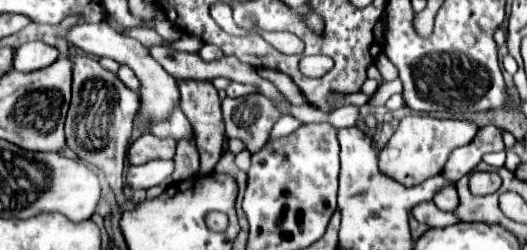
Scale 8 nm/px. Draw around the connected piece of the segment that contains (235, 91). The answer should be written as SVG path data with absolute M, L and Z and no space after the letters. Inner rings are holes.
M229 83L229 87L225 89L227 97L243 97L249 93L257 93L257 85L243 85L243 83Z

